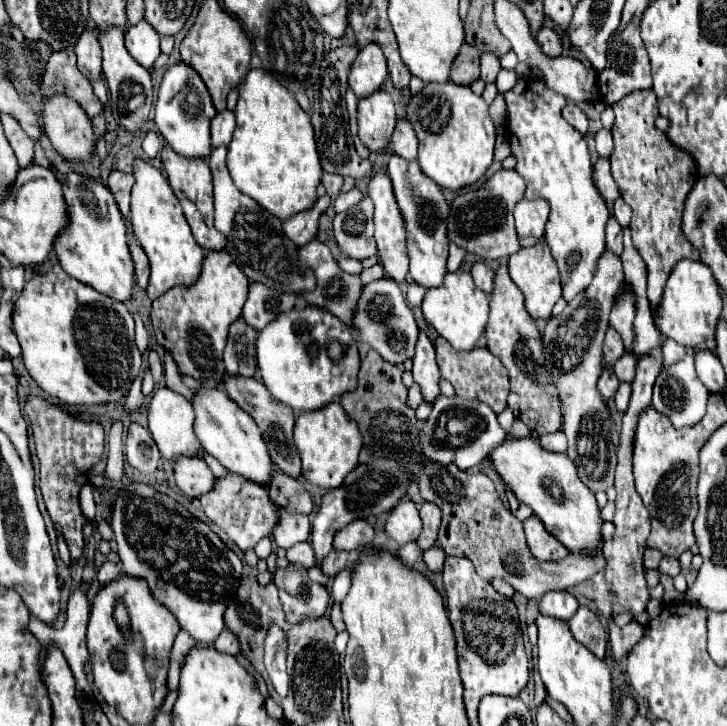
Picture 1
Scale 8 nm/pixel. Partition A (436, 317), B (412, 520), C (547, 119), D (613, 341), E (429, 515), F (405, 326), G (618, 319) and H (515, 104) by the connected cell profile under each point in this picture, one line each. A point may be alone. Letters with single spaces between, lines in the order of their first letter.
A
B
C H
D
E
F
G

